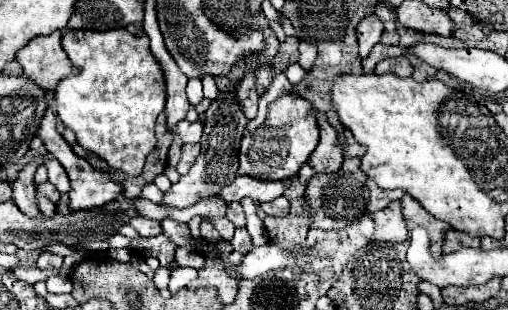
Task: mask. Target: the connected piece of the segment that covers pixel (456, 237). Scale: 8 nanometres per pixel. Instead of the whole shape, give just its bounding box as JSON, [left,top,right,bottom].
[443,230,479,254]

